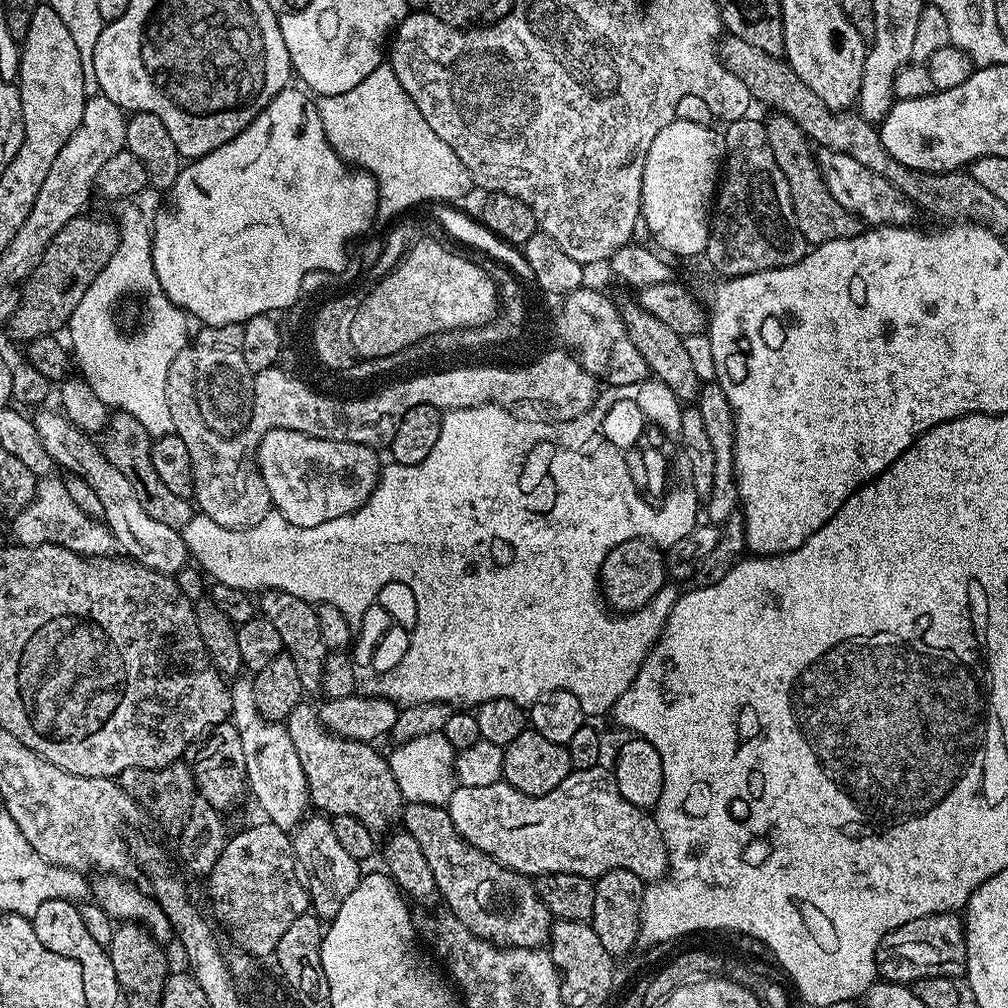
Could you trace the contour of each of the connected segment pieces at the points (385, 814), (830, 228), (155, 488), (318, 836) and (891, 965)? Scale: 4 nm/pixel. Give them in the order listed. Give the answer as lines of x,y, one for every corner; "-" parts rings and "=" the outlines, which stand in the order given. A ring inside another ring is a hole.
302,702
288,715
286,727
290,734
290,742
294,742
294,750
298,753
298,762
302,762
302,774
306,774
308,799
313,809
333,816
353,816
358,818
373,834
384,834
401,819
401,811
406,801
398,790
398,782
394,782
394,774
390,770
387,759
375,752
371,743
363,740
347,740
335,736
320,721
317,709
311,708
308,702
=
772,114
766,120
764,129
770,142
770,150
774,150
774,162
778,162
778,170
782,170
782,178
786,178
786,186
790,186
790,198
794,218
798,222
798,230
802,230
804,239
809,245
815,246
834,242
835,240
849,240
862,231
862,221
841,206
834,194
826,186
822,174
816,165
813,145
807,136
789,116
=
116,410
111,413
110,423
102,438
104,438
104,440
102,439
102,449
106,458
130,482
131,489
138,496
138,501
146,510
146,514
165,526
177,530
184,528
186,522
190,522
190,518
194,515
193,501
172,493
158,479
158,474
154,470
154,462
150,462
153,437
148,435
146,426
142,426
142,422
138,422
138,418
=
309,814
296,825
291,833
292,856
296,859
296,871
299,872
305,888
308,890
310,908
321,921
331,922
342,910
342,902
350,898
350,890
358,886
362,875
361,861
350,858
346,849
334,835
331,819
324,814
=
939,912
926,918
914,918
914,922
898,926
898,930
890,930
882,938
876,951
876,971
888,982
900,982
905,978
921,976
963,977
966,972
963,919
950,912

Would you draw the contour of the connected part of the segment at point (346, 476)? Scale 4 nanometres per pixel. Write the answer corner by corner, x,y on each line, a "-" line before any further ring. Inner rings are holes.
275,428
261,438
256,464
275,511
292,525
318,526
365,504
382,471
377,455
367,444
316,439
300,431

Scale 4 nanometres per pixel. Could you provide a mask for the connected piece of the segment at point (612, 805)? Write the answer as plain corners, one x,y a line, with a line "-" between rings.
604,766
573,770
564,781
554,786
554,790
550,790
550,794
541,796
527,796
503,782
494,786
458,786
448,799
446,809
454,830
465,843
529,878
561,872
585,876
594,882
602,874
621,868
638,874
640,880
655,882
668,874
668,851
655,815
625,800
619,793
613,773

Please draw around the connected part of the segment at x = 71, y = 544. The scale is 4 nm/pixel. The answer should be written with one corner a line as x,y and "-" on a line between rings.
40,478
36,481
35,496
29,504
11,521
15,543
25,546
30,544
57,544
66,550
89,558
104,558
114,548
111,530
100,520
91,520
82,510
78,510
78,502
73,502
70,494
66,494
64,480

